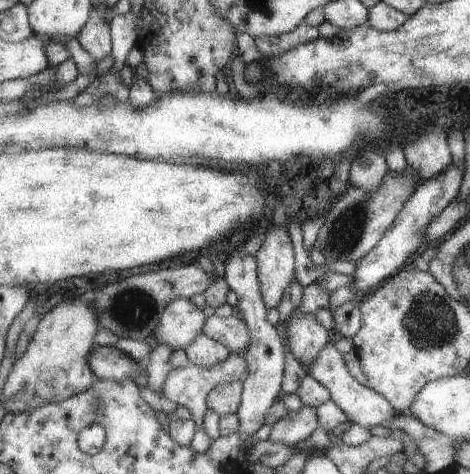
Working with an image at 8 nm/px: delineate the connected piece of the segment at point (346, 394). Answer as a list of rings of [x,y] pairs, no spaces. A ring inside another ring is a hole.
[[[332,340],[315,358],[307,374],[312,375],[328,390],[331,390],[333,401],[351,422],[361,424],[370,429],[372,426],[385,424],[394,415],[398,416],[398,412],[392,406],[392,403],[383,394],[377,393],[370,386],[362,384],[353,374],[350,374],[343,352],[335,347]]]

